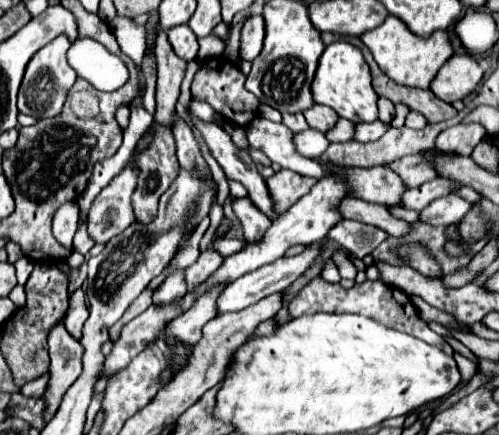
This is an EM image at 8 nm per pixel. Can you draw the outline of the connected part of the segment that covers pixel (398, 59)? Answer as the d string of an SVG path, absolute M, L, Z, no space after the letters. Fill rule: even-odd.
M387 16L387 20L381 26L377 26L371 32L365 32L361 36L361 40L371 50L379 68L391 80L405 84L405 86L415 86L415 88L429 88L429 84L435 78L435 74L439 72L439 68L455 54L445 30L437 30L429 38L419 38L397 16Z

